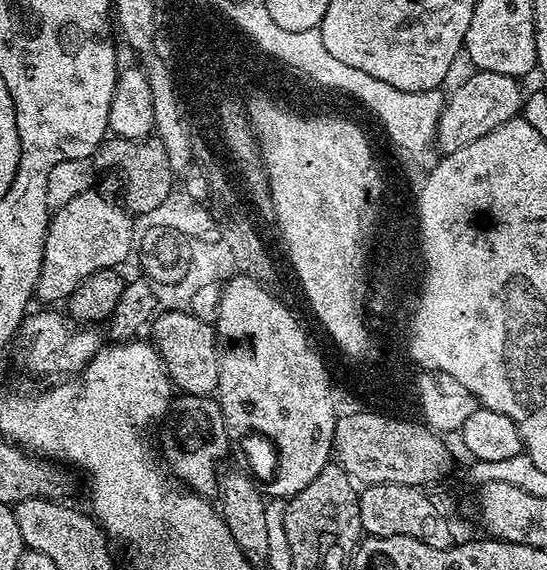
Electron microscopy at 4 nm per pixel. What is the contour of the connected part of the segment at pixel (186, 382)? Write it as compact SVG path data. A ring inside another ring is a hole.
M188 309L161 310L150 324L150 339L160 359L168 368L173 384L183 394L211 396L219 388L218 340L213 324L194 317Z

